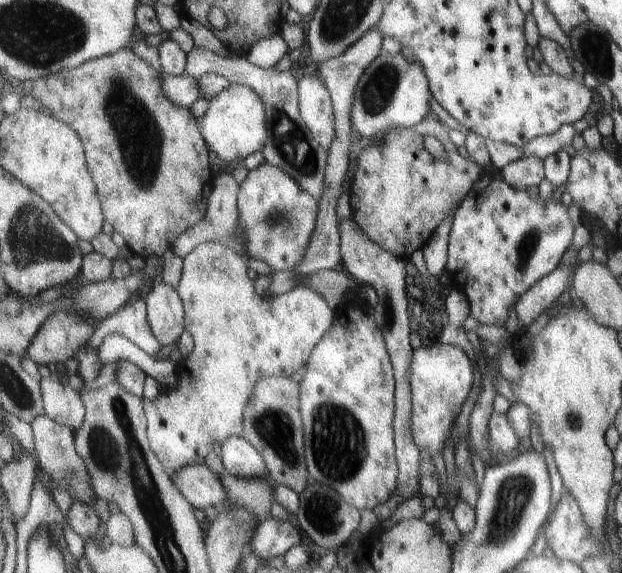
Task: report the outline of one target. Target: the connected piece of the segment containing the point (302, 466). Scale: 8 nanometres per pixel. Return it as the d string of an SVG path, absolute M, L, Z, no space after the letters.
M263 376L255 384L253 396L243 412L242 437L259 450L272 480L302 494L311 477L306 464L299 392L299 383L287 376Z

